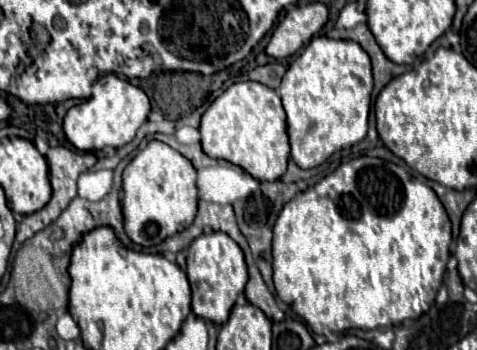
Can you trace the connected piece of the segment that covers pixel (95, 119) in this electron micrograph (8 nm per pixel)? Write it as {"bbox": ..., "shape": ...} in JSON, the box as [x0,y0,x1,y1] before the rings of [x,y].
{"bbox":[63,76,151,152],"shape":[[[103,76],[89,98],[85,98],[81,104],[75,104],[69,108],[65,120],[63,120],[63,130],[69,138],[69,142],[83,152],[93,152],[93,150],[103,150],[107,146],[125,146],[135,138],[135,132],[139,126],[147,120],[151,112],[151,102],[147,94],[133,86],[129,80],[119,78],[119,76]]]}

